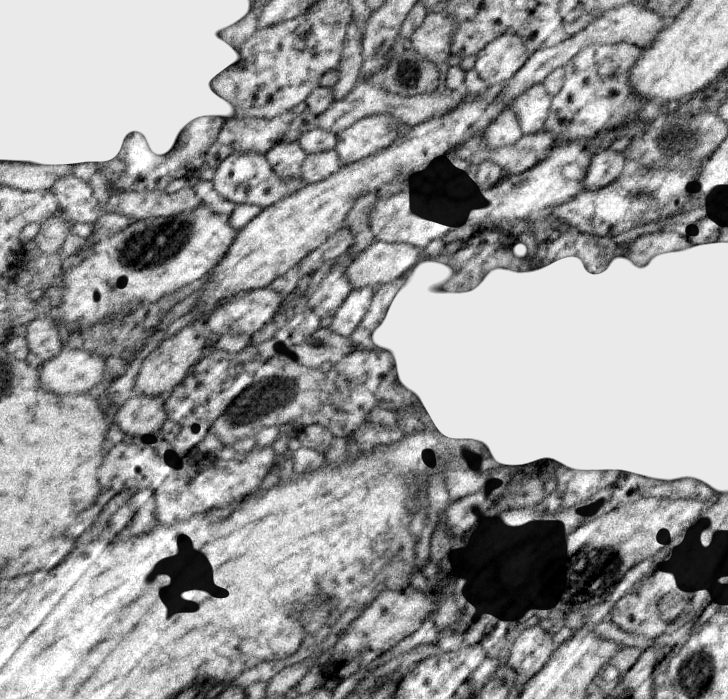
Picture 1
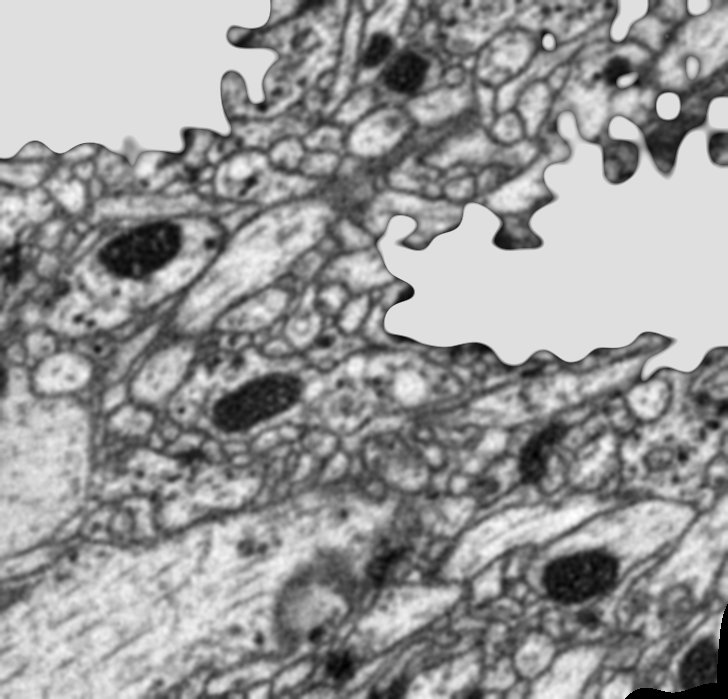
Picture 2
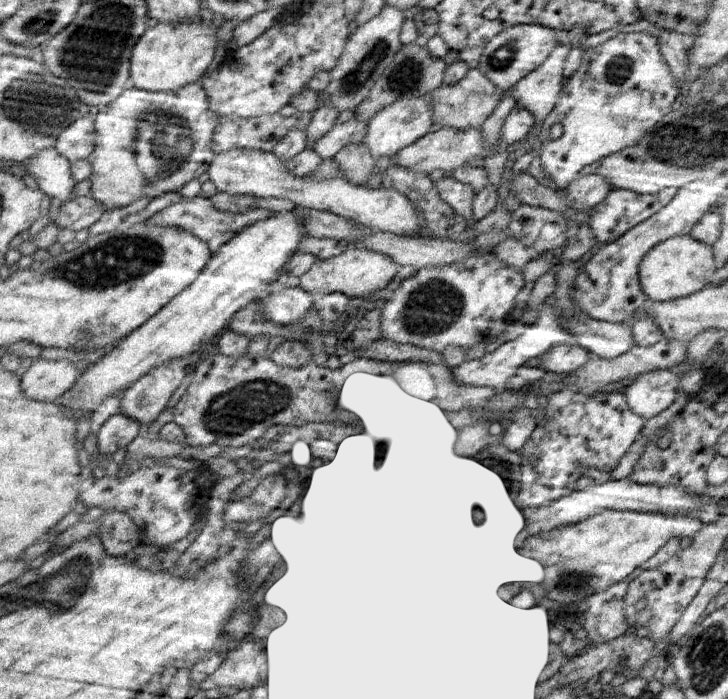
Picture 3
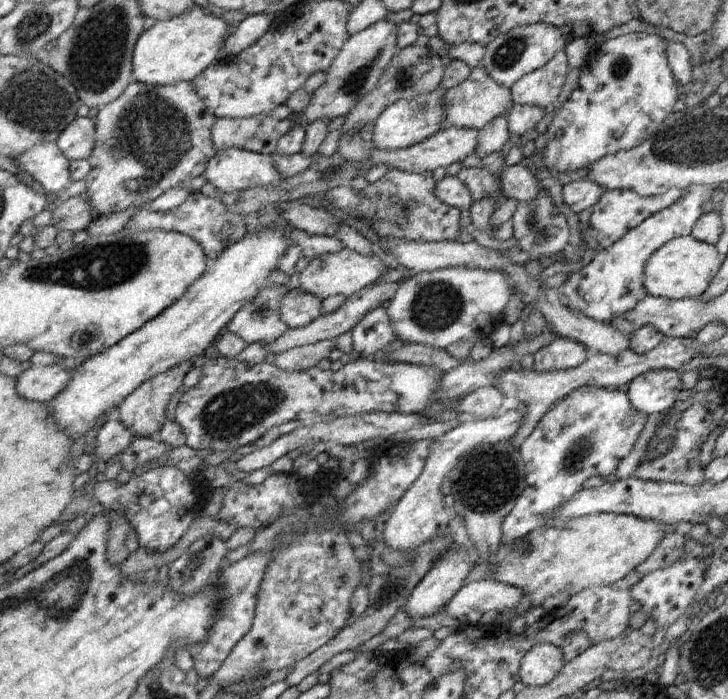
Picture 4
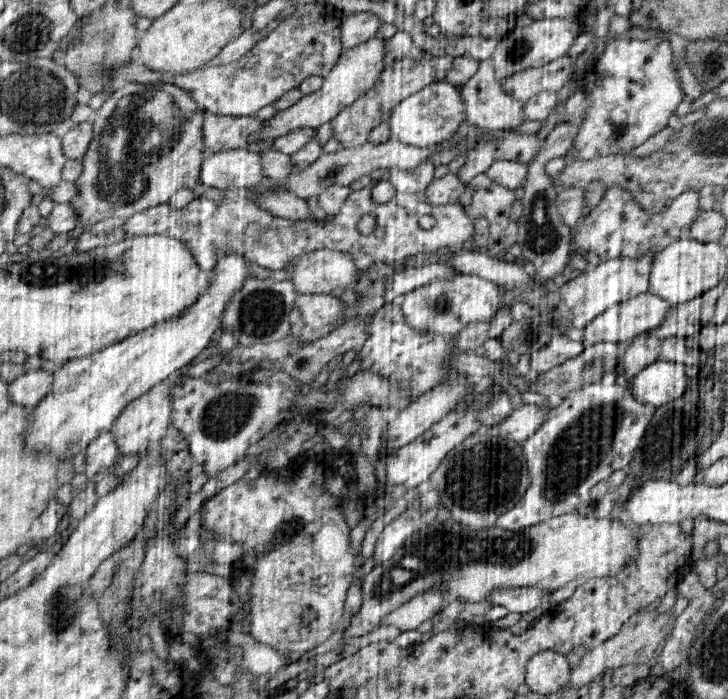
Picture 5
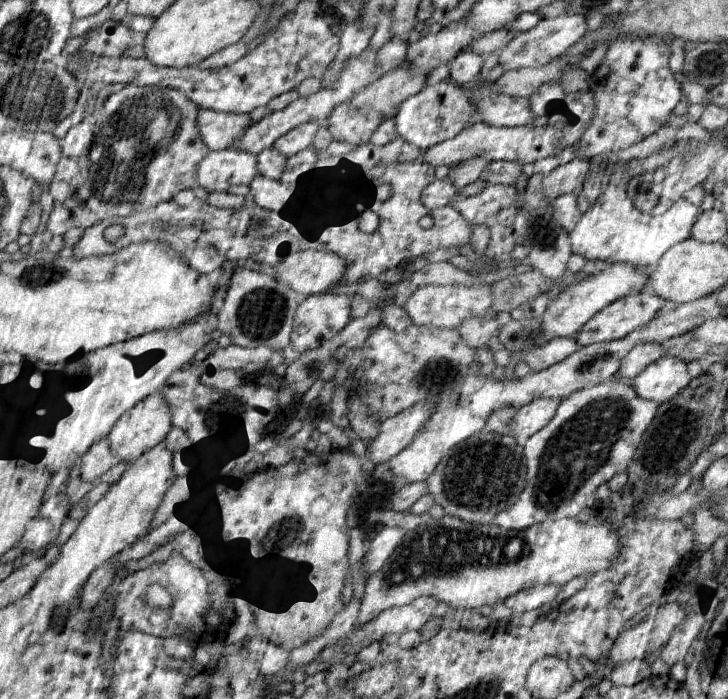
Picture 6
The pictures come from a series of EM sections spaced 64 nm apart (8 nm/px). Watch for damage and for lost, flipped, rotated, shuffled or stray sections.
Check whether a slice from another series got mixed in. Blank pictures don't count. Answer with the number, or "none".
none

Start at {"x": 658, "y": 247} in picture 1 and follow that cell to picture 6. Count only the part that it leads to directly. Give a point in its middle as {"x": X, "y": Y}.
{"x": 689, "y": 270}

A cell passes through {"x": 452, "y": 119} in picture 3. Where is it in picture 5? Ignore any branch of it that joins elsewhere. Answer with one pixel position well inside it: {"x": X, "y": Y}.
{"x": 488, "y": 107}

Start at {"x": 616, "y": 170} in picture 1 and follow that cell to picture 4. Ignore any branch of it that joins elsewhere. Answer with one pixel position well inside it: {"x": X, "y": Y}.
{"x": 579, "y": 195}

